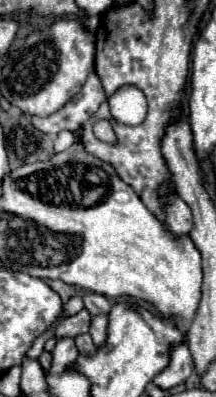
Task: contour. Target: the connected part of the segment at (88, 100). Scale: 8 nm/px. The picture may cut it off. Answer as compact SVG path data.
M91 73L85 81L85 87L73 101L67 101L57 113L51 113L49 117L31 117L31 123L35 129L57 135L59 131L77 131L81 125L99 109L99 105L107 99L103 85L95 73Z

